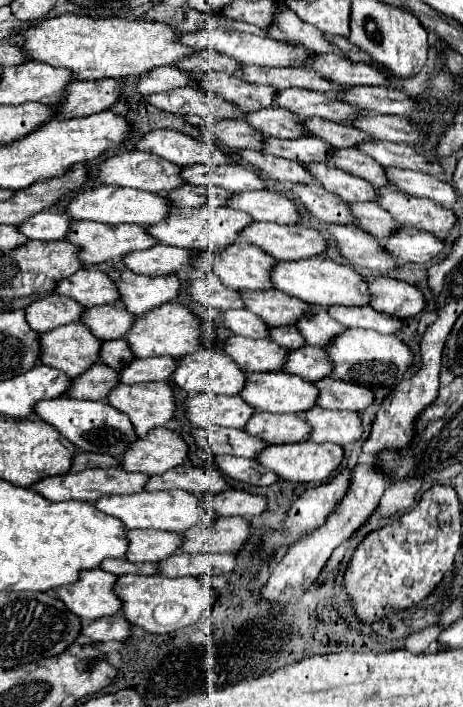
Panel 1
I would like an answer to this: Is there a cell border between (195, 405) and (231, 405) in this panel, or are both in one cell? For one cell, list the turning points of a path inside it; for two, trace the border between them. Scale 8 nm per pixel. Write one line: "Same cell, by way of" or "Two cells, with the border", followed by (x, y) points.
Same cell, by way of (209, 400), (215, 405)

